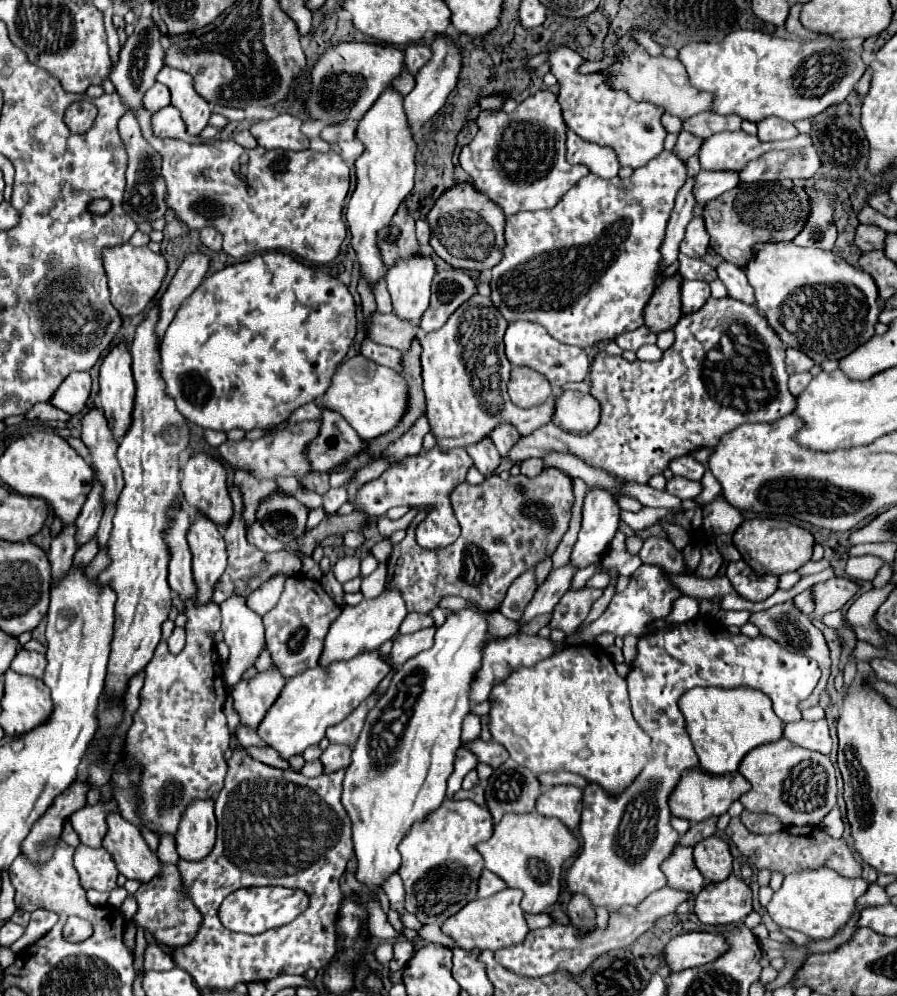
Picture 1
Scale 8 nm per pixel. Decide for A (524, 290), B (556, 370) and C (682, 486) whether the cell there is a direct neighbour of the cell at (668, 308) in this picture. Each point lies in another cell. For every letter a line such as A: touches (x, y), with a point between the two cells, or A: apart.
A: touches (644, 307)
B: apart
C: apart

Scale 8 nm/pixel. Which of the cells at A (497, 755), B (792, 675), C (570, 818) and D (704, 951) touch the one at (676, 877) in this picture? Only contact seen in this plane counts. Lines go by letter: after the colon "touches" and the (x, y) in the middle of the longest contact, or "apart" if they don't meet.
A: apart
B: touches (664, 861)
C: apart
D: apart

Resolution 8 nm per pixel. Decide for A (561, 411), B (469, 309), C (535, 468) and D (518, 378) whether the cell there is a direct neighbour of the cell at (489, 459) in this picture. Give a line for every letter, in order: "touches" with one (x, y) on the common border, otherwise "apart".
A: apart
B: touches (478, 440)
C: apart
D: apart

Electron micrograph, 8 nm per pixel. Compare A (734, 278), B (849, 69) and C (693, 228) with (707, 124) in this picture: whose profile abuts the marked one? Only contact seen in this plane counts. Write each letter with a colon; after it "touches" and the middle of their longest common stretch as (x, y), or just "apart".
A: apart
B: touches (727, 114)
C: apart

